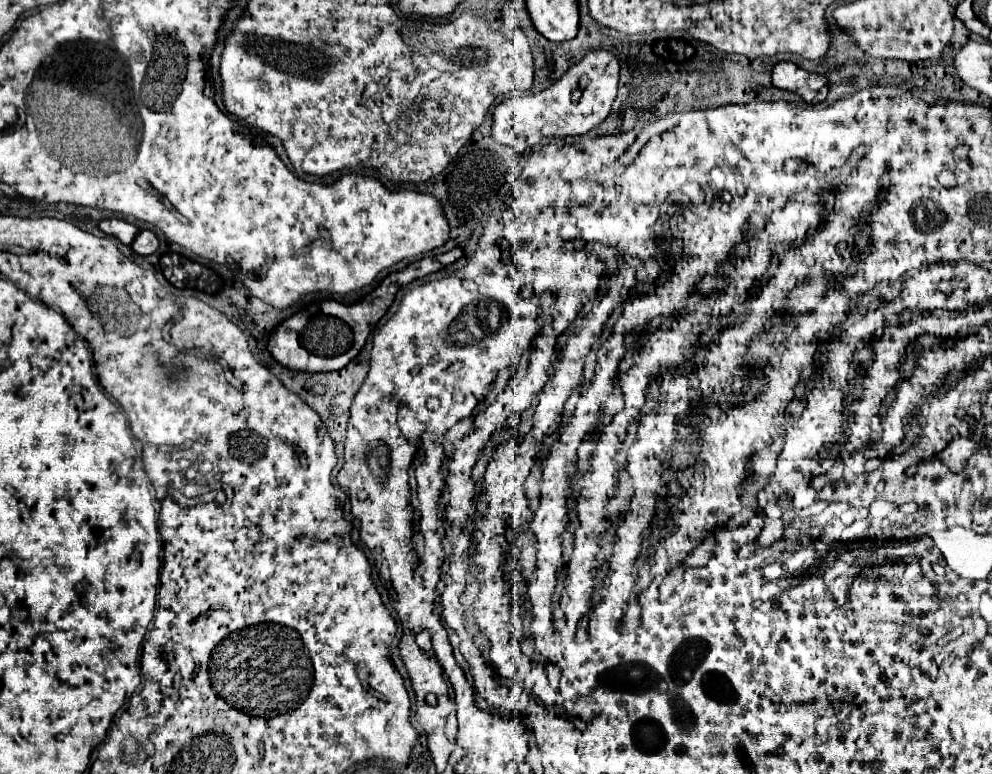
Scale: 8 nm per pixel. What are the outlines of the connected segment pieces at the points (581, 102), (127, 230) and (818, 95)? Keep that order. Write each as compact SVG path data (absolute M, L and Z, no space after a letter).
M593 50L571 66L551 88L531 96L507 96L493 112L493 138L511 146L517 154L543 144L549 138L583 136L599 126L609 114L617 96L619 62L607 50Z
M111 218L111 220L101 220L99 222L99 228L105 232L105 234L111 234L115 236L117 240L121 240L123 244L131 244L135 240L135 236L139 234L139 228L125 222L125 220L117 220L117 218Z
M779 62L773 68L773 86L787 92L797 92L805 102L819 104L825 100L829 88L827 78L797 68L793 62Z

